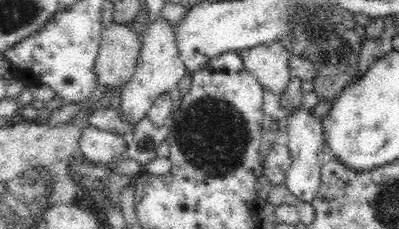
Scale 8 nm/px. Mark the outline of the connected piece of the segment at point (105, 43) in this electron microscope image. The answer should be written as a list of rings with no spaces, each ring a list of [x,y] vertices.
[[[113,22],[101,32],[94,71],[99,87],[112,90],[126,84],[135,72],[141,40],[134,28]]]

